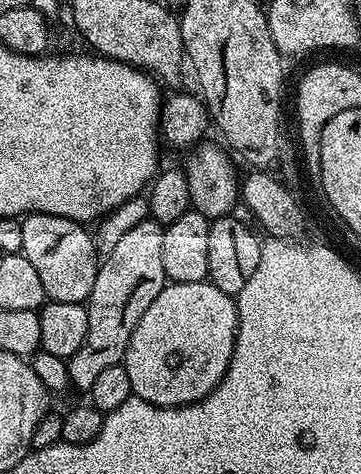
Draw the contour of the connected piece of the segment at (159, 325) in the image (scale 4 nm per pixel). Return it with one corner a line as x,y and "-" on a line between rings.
210,281
202,283
168,282
161,293
145,309
145,317
137,321
129,349
125,353
122,365
129,373
131,394
136,399
144,399
158,407
184,407
190,403
200,403
217,389
225,377
235,352
235,338
239,332
239,313
235,308
235,299
221,293

